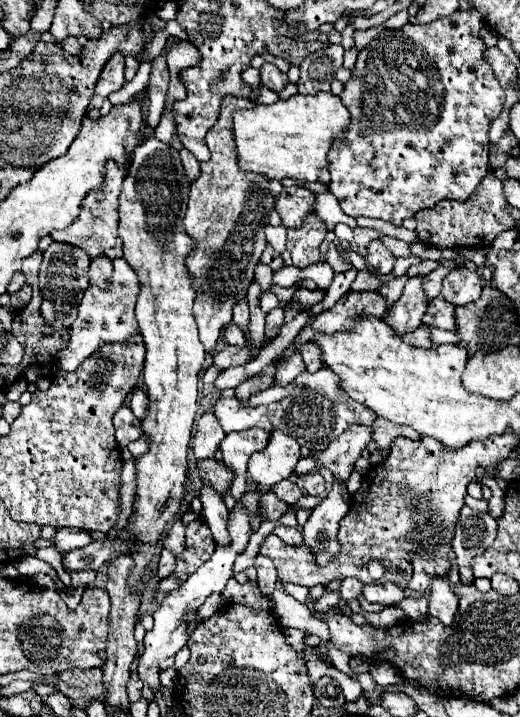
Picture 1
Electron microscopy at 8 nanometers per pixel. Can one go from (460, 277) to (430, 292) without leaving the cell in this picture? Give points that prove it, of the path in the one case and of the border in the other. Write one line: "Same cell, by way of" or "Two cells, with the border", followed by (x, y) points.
Two cells, with the border (440, 295), (443, 278), (445, 278), (445, 276), (447, 276), (447, 274), (449, 274), (449, 272), (451, 272), (452, 269)

